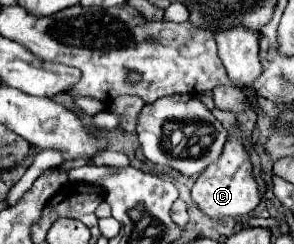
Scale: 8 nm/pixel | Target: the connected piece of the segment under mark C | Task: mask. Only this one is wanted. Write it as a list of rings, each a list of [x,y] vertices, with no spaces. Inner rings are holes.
[[[236,127],[232,131],[228,143],[224,145],[224,151],[222,151],[224,155],[216,163],[206,167],[206,171],[196,179],[196,183],[192,187],[192,201],[198,205],[198,209],[204,215],[208,215],[214,221],[250,215],[256,209],[256,205],[260,203],[258,185],[252,177],[250,151],[244,147],[244,143],[246,143],[246,139],[242,137],[242,131]]]

